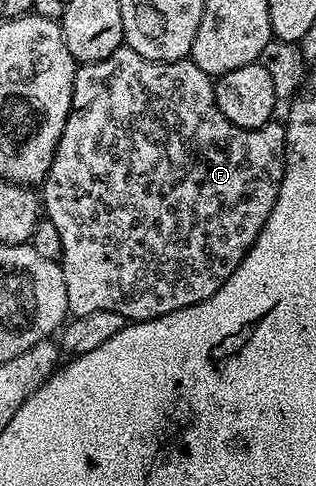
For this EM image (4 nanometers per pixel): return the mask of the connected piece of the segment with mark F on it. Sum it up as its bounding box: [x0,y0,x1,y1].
[40,46,286,322]

